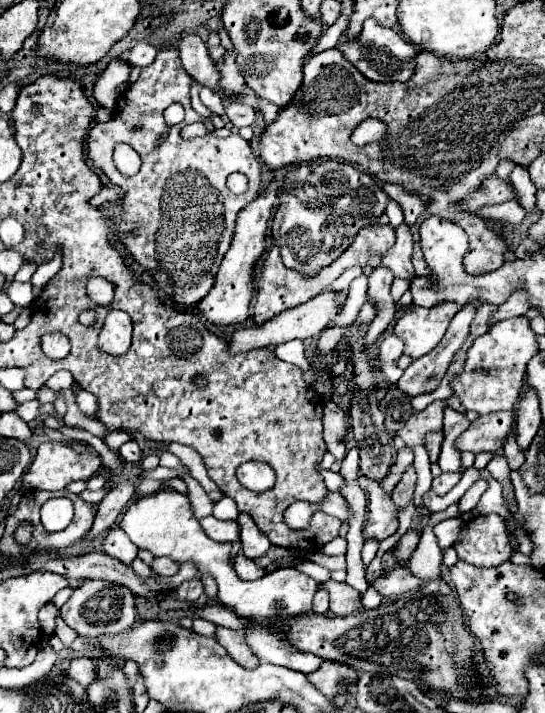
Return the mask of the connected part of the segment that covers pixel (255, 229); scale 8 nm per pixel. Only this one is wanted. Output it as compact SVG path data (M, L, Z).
M272 179L264 187L264 191L252 203L248 203L248 207L244 207L238 213L232 245L230 245L228 253L224 255L224 259L220 263L220 269L216 273L216 279L214 279L214 285L212 285L210 293L198 303L198 309L206 315L206 319L212 325L226 327L226 325L242 323L248 317L250 297L252 297L252 291L254 291L252 267L254 267L256 259L264 253L264 237L266 237L268 219L272 215L272 207L274 207L274 201L276 201L276 189L278 189L276 179Z

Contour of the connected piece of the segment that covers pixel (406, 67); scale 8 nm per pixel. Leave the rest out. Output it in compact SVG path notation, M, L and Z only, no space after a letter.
M372 17L364 21L362 31L354 39L346 39L338 43L336 49L340 49L342 55L372 81L408 81L414 73L416 47L404 41L394 29L386 29L378 25L378 21Z

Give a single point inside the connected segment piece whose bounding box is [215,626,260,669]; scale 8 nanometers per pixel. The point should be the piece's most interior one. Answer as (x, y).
(234, 642)

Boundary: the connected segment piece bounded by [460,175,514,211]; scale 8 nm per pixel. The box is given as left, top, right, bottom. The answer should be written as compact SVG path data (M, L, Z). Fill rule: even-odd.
M492 175L480 187L476 187L476 191L474 191L474 203L472 203L472 197L468 197L468 199L460 201L460 207L468 209L468 211L474 211L474 209L478 209L482 205L504 203L504 201L510 201L510 199L514 199L514 191L508 185L508 181L500 179L498 175Z

